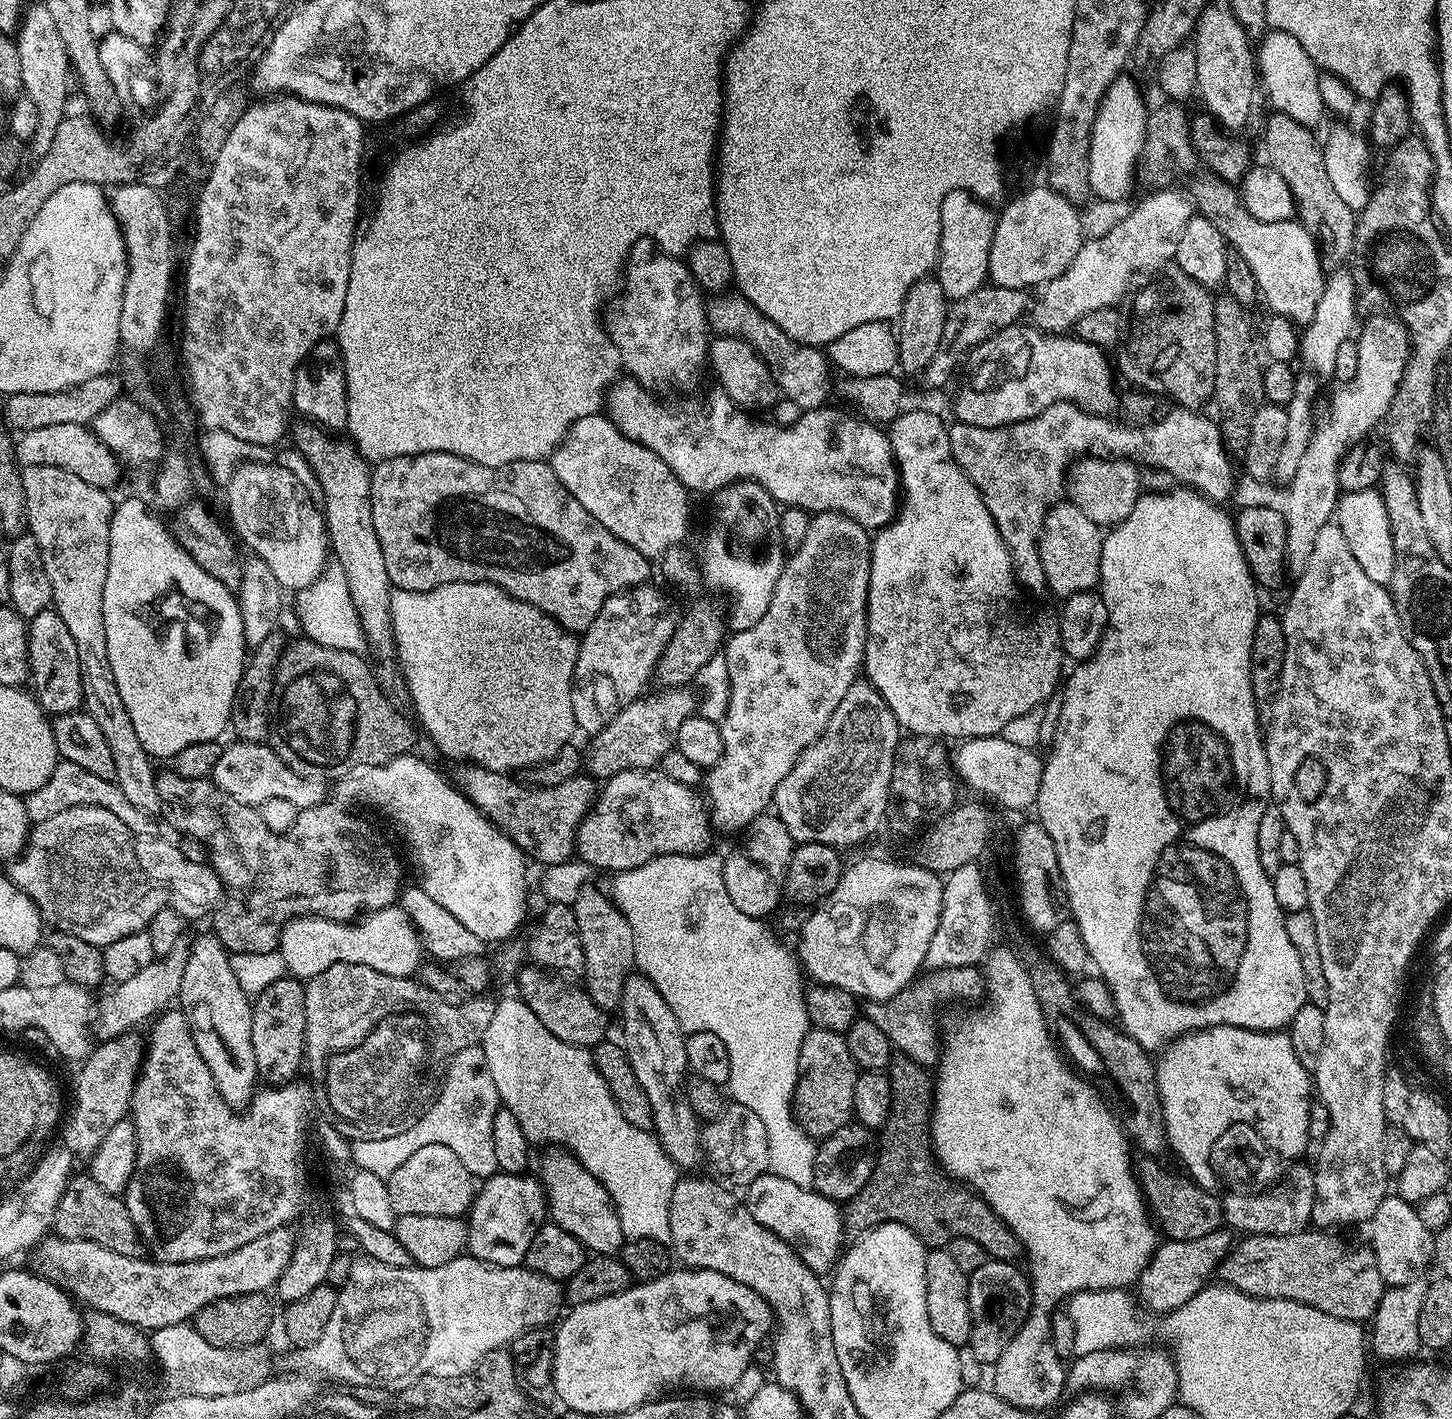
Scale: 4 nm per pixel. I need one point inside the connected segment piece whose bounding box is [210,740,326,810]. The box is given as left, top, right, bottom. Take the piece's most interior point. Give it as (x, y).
(251, 773)

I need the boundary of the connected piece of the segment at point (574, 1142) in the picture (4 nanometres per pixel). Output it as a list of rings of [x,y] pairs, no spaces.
[[[513,998],[513,1000],[500,1000],[494,1010],[494,1018],[490,1018],[490,1026],[486,1026],[486,1034],[482,1041],[482,1047],[486,1054],[486,1062],[489,1064],[490,1078],[494,1081],[495,1089],[498,1090],[501,1105],[506,1107],[514,1118],[518,1119],[523,1133],[526,1134],[529,1143],[536,1144],[552,1144],[548,1146],[557,1146],[565,1148],[571,1152],[584,1168],[590,1170],[596,1178],[598,1178],[604,1189],[611,1194],[612,1203],[616,1207],[619,1214],[619,1221],[622,1224],[622,1230],[627,1239],[650,1238],[656,1240],[660,1244],[668,1244],[670,1242],[670,1200],[673,1198],[673,1190],[676,1181],[680,1178],[680,1172],[672,1159],[665,1154],[664,1148],[660,1141],[657,1140],[651,1131],[636,1128],[629,1124],[618,1109],[618,1104],[614,1102],[614,1098],[604,1080],[596,1068],[593,1060],[593,1053],[586,1048],[580,1048],[576,1044],[567,1044],[562,1042],[554,1034],[550,1034],[550,1030],[546,1030],[546,1026],[542,1026],[542,1022],[538,1022],[538,1018],[534,1014],[534,1010],[530,1010],[530,1006],[526,1006],[523,1000]]]

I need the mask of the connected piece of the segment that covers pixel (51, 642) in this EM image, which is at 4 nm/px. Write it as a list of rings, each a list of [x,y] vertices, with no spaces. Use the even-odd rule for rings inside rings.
[[[52,608],[42,610],[42,614],[31,617],[28,626],[28,670],[31,687],[36,687],[34,699],[49,717],[81,711],[84,703],[82,690],[82,670],[78,662],[78,646],[62,622],[62,618]]]

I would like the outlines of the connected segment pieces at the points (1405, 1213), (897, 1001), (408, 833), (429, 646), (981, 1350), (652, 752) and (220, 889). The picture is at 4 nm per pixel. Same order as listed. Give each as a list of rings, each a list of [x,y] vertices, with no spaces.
[[[1389,1194],[1374,1210],[1370,1221],[1372,1241],[1370,1247],[1376,1255],[1378,1270],[1382,1270],[1385,1285],[1410,1284],[1427,1264],[1433,1263],[1434,1233],[1422,1222],[1419,1211],[1413,1205],[1407,1204],[1401,1196]]]
[[[979,967],[933,968],[903,988],[892,1000],[873,1000],[865,1003],[863,1015],[874,1026],[879,1026],[882,1034],[890,1038],[893,1049],[901,1056],[909,1056],[914,1062],[932,1066],[938,1060],[938,1032],[936,1036],[936,1008],[951,1000],[980,1000],[986,996],[986,976]]]
[[[416,754],[407,756],[399,756],[385,764],[375,764],[374,766],[366,766],[363,764],[360,768],[350,770],[346,776],[339,777],[336,792],[344,800],[353,800],[356,804],[365,804],[368,808],[373,808],[376,812],[381,812],[388,820],[393,820],[400,827],[400,832],[404,835],[404,840],[408,843],[408,852],[412,855],[412,864],[420,871],[419,887],[424,889],[426,894],[430,894],[430,898],[434,898],[434,902],[438,902],[438,906],[443,906],[446,910],[450,910],[450,914],[454,914],[454,918],[458,918],[458,922],[462,922],[462,926],[466,926],[473,934],[478,934],[478,938],[482,938],[486,942],[492,940],[507,941],[516,932],[516,927],[524,920],[524,903],[528,900],[528,868],[524,852],[519,848],[510,837],[504,835],[487,816],[482,815],[473,804],[464,797],[463,792],[457,790],[456,786],[448,779],[444,778],[432,764],[427,764],[424,760],[419,760]]]
[[[450,582],[429,592],[407,592],[398,588],[390,598],[389,612],[392,619],[392,638],[396,641],[396,660],[404,671],[404,684],[408,687],[413,706],[416,707],[415,719],[423,731],[424,728],[428,731],[428,736],[436,743],[438,751],[453,756],[456,762],[477,764],[486,770],[512,774],[515,773],[515,768],[528,770],[543,764],[573,739],[572,732],[575,733],[577,727],[572,709],[572,675],[580,641],[573,633],[567,632],[557,620],[542,610],[514,598],[508,592],[503,592],[498,586],[482,582]]]
[[[989,1258],[969,1275],[968,1297],[972,1329],[967,1347],[972,1348],[972,1356],[980,1364],[995,1366],[998,1358],[1002,1358],[1002,1350],[1010,1346],[1010,1338],[1018,1334],[1032,1308],[1032,1285],[1029,1277],[1021,1269],[1020,1273],[1016,1267],[1015,1263]]]
[[[688,686],[657,691],[657,696],[645,694],[630,702],[612,721],[591,737],[592,745],[586,748],[586,768],[597,781],[608,780],[614,774],[631,768],[656,768],[660,759],[676,747],[678,730],[686,718],[698,708],[698,696]]]
[[[96,805],[70,807],[70,809],[59,811],[58,814],[54,814],[53,817],[35,824],[29,829],[27,845],[24,847],[20,857],[17,857],[15,862],[9,865],[8,876],[20,891],[24,892],[36,903],[36,908],[40,912],[43,923],[45,925],[50,924],[48,926],[55,931],[72,934],[84,942],[90,942],[91,945],[105,948],[128,937],[128,935],[145,931],[152,918],[166,907],[178,913],[188,922],[202,918],[208,912],[209,914],[213,913],[218,906],[216,904],[221,900],[222,894],[224,894],[224,887],[211,865],[186,860],[175,843],[168,843],[158,838],[152,839],[151,842],[138,838],[133,830],[115,812],[112,808],[98,807]]]

